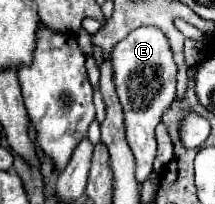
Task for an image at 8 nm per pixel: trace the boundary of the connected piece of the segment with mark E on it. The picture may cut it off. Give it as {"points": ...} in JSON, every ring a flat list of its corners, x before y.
{"points":[[138,27,126,39,122,39,112,51,116,91,126,117,126,137,134,153,137,181,142,184,150,178,156,157,154,129,160,123,162,113,170,107,176,97,176,61,172,57,170,43,158,27]]}

